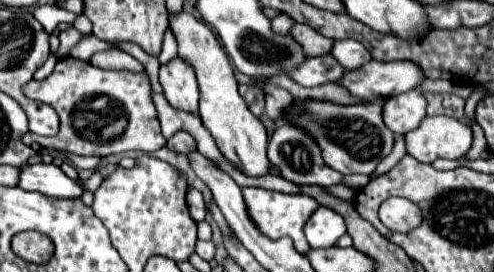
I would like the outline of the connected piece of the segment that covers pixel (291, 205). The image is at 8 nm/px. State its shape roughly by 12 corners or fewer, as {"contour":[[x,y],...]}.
{"contour":[[245,187],[251,219],[271,237],[311,247],[303,227],[319,203],[309,195]]}

